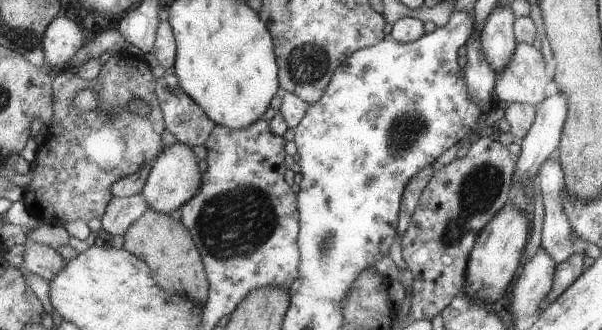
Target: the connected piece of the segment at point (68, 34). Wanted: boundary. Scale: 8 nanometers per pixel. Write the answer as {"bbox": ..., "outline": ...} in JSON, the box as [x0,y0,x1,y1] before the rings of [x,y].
{"bbox":[41,16,84,70],"outline":[[[59,16],[52,19],[42,34],[41,46],[45,58],[50,65],[56,65],[62,70],[62,65],[68,61],[84,45],[82,33],[74,21]]]}

